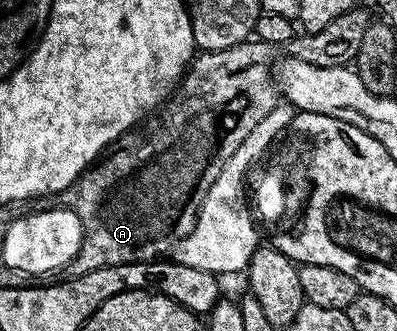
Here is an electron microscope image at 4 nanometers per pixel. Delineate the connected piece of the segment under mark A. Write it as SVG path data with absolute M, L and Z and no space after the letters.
M256 39L242 41L241 44L227 47L223 51L198 52L189 68L186 69L177 88L173 90L168 100L160 106L159 112L150 116L140 127L128 129L120 139L112 141L108 152L98 157L96 162L85 169L81 176L65 190L63 194L64 208L70 209L82 221L82 247L78 251L77 257L67 266L69 277L78 277L87 271L106 269L112 265L126 265L132 261L155 261L164 258L168 254L165 253L168 249L169 252L176 250L179 242L195 227L197 213L201 210L203 199L207 195L207 191L211 191L211 183L215 183L215 179L219 179L219 171L223 171L227 159L231 159L231 155L235 155L235 151L239 151L243 139L247 139L247 135L251 135L254 127L262 119L267 119L267 115L279 103L279 90L274 74L271 72L271 61L269 65L269 53L271 53L270 46L266 45L264 41Z

